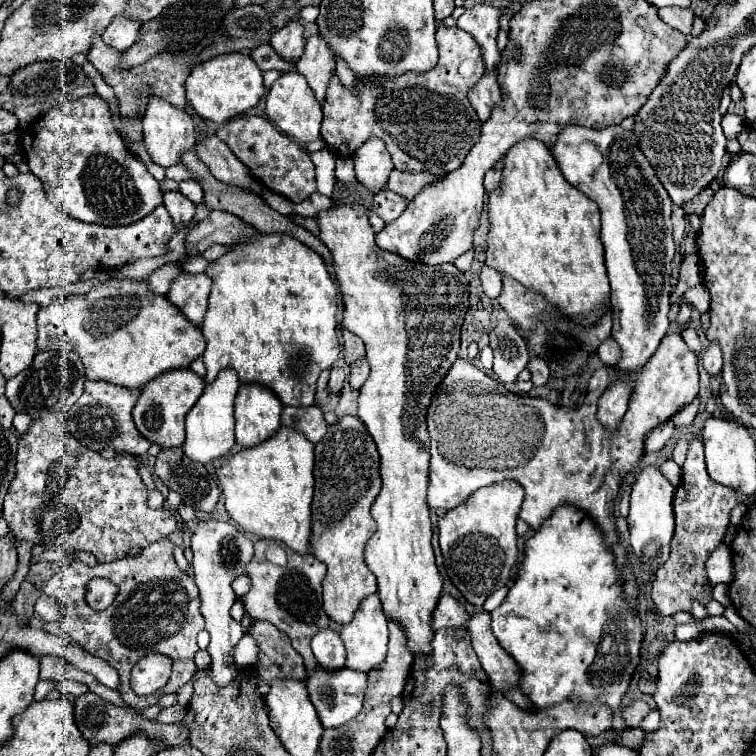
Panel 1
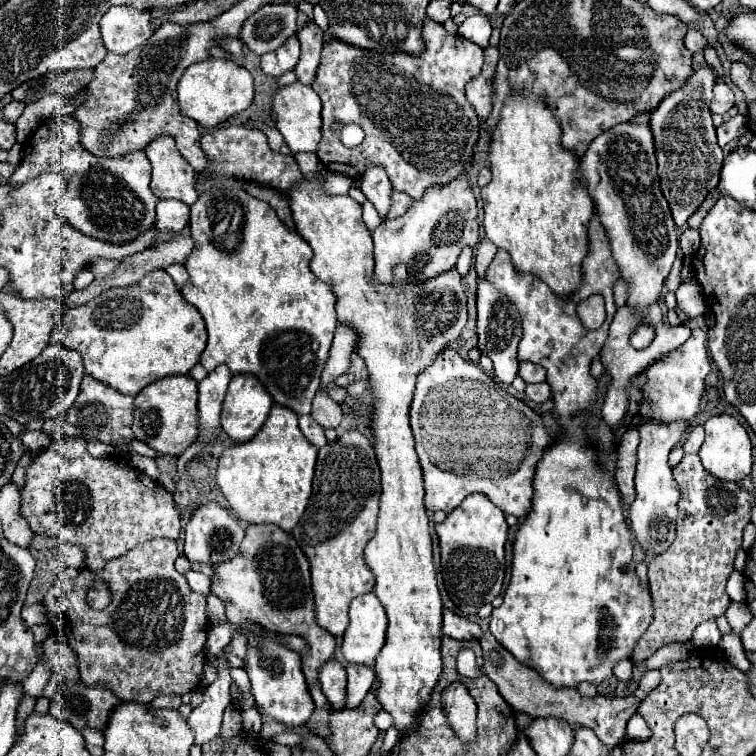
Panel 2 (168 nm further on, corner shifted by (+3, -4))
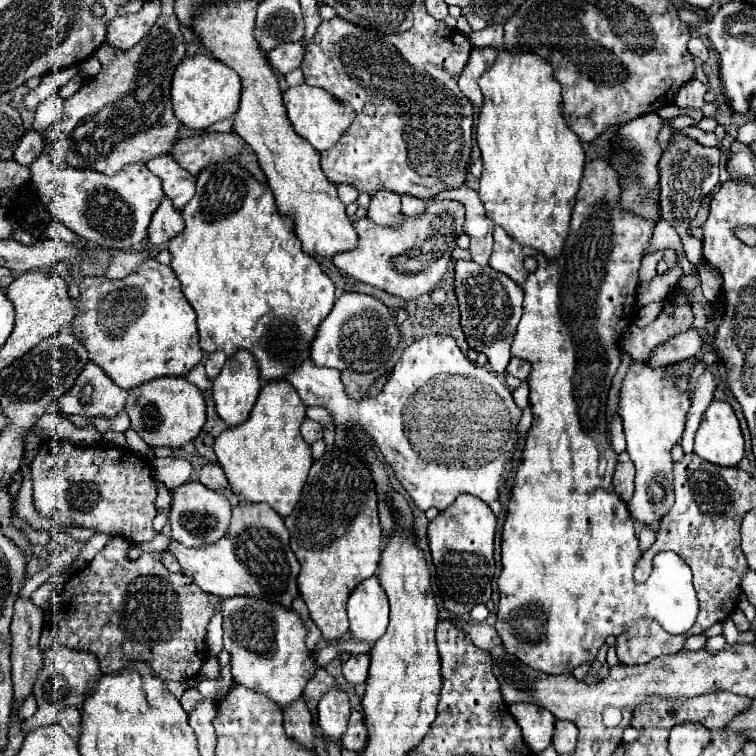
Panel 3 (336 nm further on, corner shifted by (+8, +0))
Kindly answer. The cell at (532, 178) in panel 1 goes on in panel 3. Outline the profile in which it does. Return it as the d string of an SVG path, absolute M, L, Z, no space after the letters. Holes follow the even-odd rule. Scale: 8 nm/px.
M493 24L481 32L471 32L469 42L477 48L497 46L499 56L489 72L479 80L483 92L483 108L477 120L477 144L483 158L483 174L479 184L479 198L485 206L487 216L493 224L505 228L505 232L521 246L531 246L541 250L547 260L557 260L563 252L565 240L569 236L571 212L577 200L579 184L585 168L583 146L565 124L561 114L561 86L551 74L551 66L543 58L533 56L509 56L503 50L503 26Z

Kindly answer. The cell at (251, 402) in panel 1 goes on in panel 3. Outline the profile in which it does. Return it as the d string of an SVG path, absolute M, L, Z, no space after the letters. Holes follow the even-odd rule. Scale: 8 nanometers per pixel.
M247 350L233 354L213 382L215 410L229 426L239 426L249 418L261 392L259 368Z

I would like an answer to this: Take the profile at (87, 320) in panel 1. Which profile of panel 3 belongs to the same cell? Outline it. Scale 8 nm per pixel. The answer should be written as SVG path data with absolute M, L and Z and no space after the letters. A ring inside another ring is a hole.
M151 258L121 282L105 282L97 276L81 278L79 290L79 342L87 348L89 360L103 366L105 374L123 390L159 376L185 376L203 360L195 310L181 294L179 280L169 266Z

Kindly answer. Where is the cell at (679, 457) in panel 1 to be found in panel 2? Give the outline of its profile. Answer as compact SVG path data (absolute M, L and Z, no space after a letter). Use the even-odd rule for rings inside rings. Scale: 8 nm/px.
M694 426L682 448L684 448L686 454L696 454L700 450L702 442L704 442L704 426Z

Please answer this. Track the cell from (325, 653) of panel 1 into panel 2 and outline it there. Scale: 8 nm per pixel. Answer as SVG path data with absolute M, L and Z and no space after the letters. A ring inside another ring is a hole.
M328 660L320 668L320 686L332 710L342 710L346 706L346 670L340 662Z

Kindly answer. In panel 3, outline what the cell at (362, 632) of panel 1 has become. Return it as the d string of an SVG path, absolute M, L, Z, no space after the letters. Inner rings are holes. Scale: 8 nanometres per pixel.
M377 576L367 578L359 584L347 602L349 614L349 636L355 642L375 644L379 636L385 634L389 624L389 602L387 594L377 582Z

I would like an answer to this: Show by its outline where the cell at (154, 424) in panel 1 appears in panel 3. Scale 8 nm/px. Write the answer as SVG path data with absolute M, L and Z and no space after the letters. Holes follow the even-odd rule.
M163 376L149 380L129 392L125 412L131 418L131 428L149 446L181 448L191 442L205 424L205 400L197 386L183 376Z

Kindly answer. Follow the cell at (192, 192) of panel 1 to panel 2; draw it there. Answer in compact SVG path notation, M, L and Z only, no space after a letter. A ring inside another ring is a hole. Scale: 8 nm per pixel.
M214 186L212 190L204 190L190 210L190 234L196 246L184 264L190 280L182 286L182 296L200 310L206 322L208 344L200 364L212 372L226 362L232 374L254 374L266 386L274 402L288 408L292 406L296 414L310 414L338 322L336 296L328 284L320 282L310 272L312 248L278 220L268 202L244 190Z

